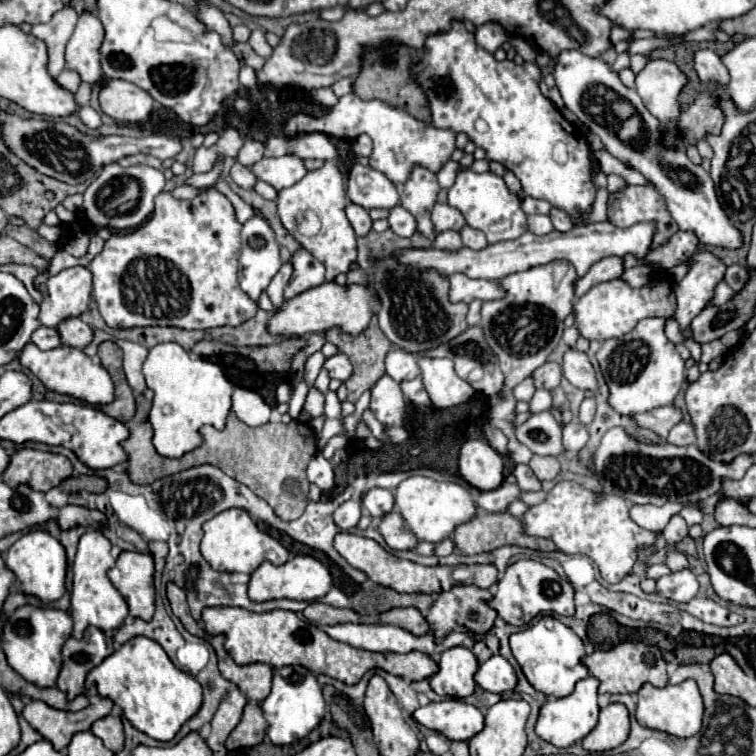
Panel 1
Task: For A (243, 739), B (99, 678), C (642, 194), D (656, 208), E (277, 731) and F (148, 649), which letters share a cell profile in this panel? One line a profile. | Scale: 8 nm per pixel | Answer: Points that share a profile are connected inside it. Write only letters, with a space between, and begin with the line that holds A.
A
B F
C D
E

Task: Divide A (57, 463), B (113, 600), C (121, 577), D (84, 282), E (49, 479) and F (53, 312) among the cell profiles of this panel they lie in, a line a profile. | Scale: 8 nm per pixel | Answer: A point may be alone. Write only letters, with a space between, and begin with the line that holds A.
A E
B
C
D F

